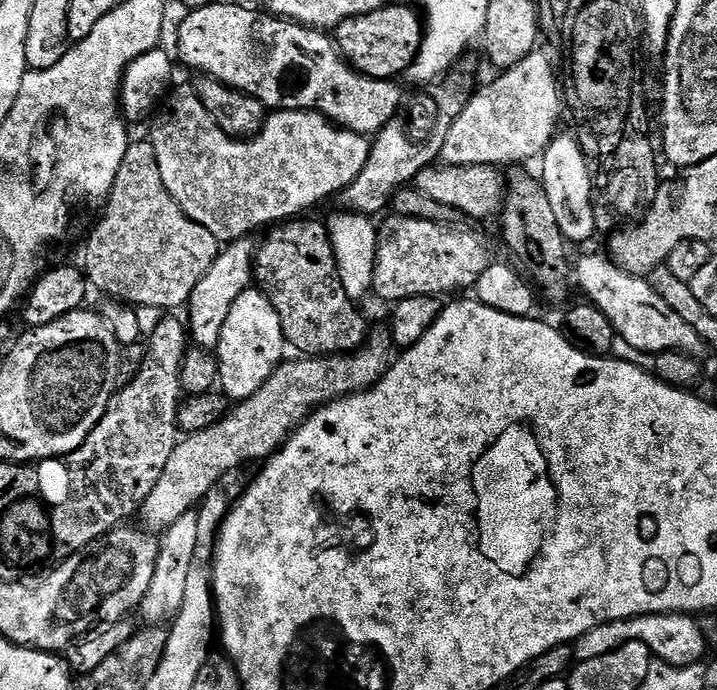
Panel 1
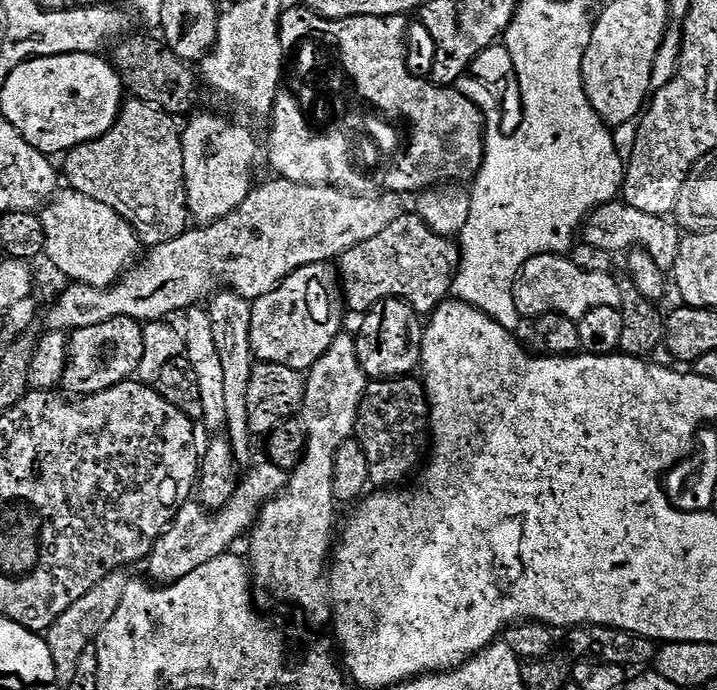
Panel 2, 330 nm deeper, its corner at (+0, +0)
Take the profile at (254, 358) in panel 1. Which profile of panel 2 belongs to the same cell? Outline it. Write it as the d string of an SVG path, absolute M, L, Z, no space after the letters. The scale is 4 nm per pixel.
M311 264L294 270L286 279L270 290L264 297L251 301L252 317L250 318L250 342L252 355L257 361L278 366L290 366L294 370L307 373L308 369L330 350L337 336L341 335L340 320L336 317L336 304L332 299L338 296L338 276L331 272L328 264Z

